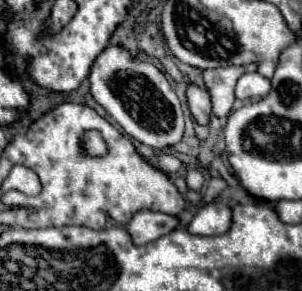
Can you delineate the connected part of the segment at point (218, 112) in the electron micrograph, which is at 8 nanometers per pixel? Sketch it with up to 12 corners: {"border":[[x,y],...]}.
{"border":[[257,63],[205,69],[203,81],[215,117],[227,117],[235,103],[235,83]]}

